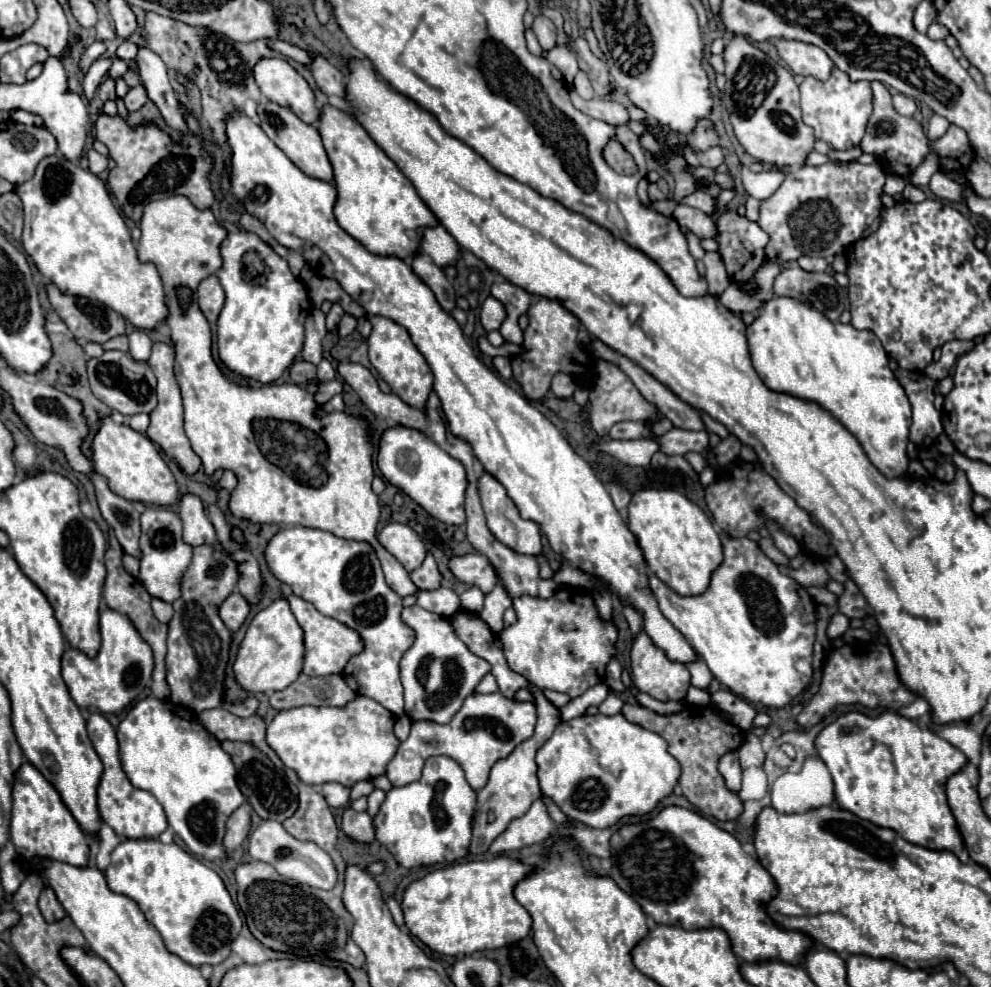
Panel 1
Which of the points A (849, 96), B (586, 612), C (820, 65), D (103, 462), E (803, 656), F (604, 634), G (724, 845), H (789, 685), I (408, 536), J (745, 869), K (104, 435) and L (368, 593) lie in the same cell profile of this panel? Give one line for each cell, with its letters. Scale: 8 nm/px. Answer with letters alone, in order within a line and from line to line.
A
B F
C
D K
E H
G J
I
L

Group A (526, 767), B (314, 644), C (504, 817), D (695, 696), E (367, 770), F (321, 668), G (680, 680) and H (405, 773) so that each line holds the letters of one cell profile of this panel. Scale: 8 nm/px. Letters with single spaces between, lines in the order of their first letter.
A C
B F
D
E
G
H

